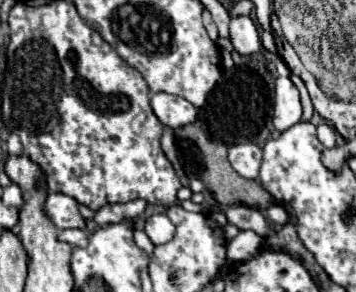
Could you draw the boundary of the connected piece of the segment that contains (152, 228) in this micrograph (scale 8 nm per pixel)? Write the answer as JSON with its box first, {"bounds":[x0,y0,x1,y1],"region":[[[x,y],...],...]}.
{"bounds":[144,215,174,245],"region":[[[152,215],[150,219],[146,219],[144,231],[154,245],[168,243],[174,237],[174,225],[166,215]]]}

